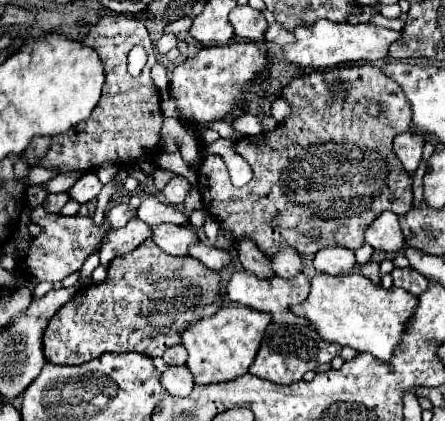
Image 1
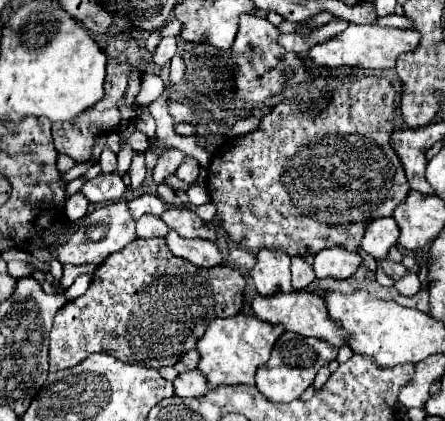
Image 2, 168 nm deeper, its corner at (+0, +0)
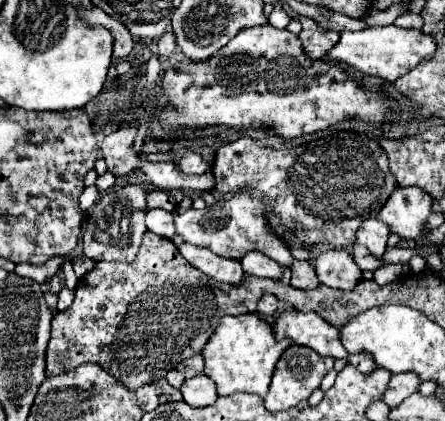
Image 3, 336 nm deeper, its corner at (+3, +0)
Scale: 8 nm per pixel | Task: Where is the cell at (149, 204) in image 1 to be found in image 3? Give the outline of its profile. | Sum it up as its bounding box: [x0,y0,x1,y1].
[175,194,293,266]

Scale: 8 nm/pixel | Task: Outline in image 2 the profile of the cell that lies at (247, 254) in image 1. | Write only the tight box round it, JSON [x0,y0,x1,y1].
[250,248,290,296]

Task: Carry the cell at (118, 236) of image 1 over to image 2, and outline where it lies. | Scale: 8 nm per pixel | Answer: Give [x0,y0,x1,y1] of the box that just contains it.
[136,216,170,238]

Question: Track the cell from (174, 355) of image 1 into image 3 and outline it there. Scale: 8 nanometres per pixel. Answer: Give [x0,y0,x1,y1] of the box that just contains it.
[177,354,203,378]

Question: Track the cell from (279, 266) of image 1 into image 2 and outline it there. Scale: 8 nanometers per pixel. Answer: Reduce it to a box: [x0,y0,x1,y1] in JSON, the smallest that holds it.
[292,256,314,290]

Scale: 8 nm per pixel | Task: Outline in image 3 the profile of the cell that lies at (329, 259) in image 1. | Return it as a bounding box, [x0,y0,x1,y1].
[313,250,361,290]

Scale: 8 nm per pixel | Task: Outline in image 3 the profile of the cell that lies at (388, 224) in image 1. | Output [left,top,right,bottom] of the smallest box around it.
[357,218,389,258]

